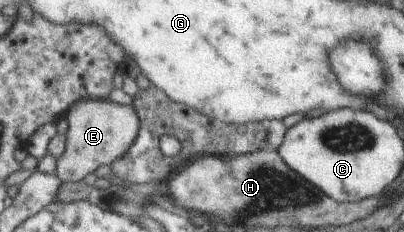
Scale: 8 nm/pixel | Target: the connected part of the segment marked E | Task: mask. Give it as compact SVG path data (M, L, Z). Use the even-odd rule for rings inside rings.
M81 99L66 114L68 124L65 153L56 160L54 174L63 181L83 181L103 165L121 159L139 135L140 116L132 104L118 104L110 99Z

